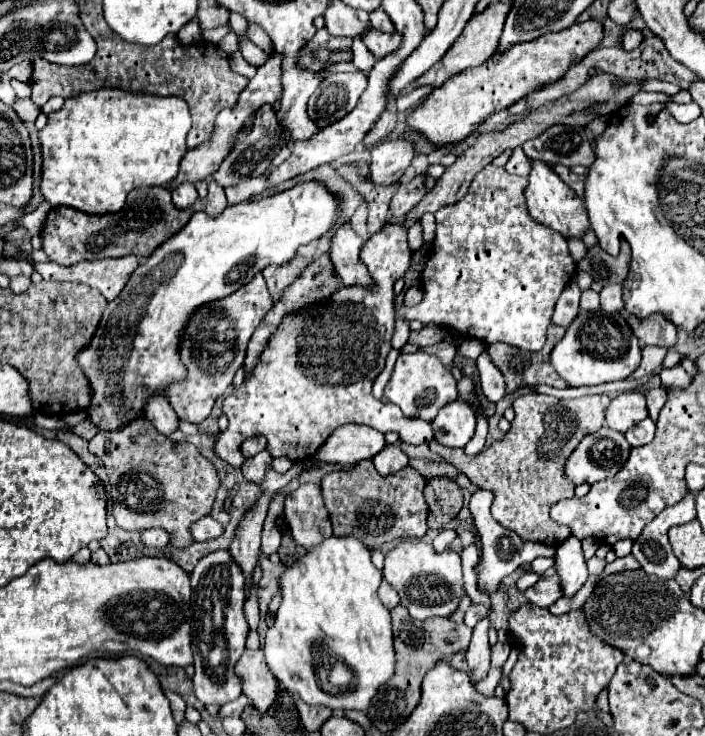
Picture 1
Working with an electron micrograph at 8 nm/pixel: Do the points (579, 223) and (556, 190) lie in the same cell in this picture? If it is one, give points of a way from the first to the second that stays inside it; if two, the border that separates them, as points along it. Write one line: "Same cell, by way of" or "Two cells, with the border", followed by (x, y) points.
Same cell, by way of (559, 212)

